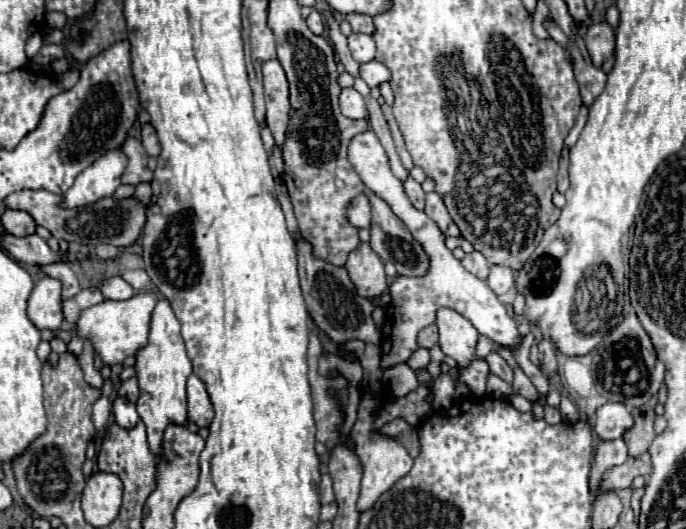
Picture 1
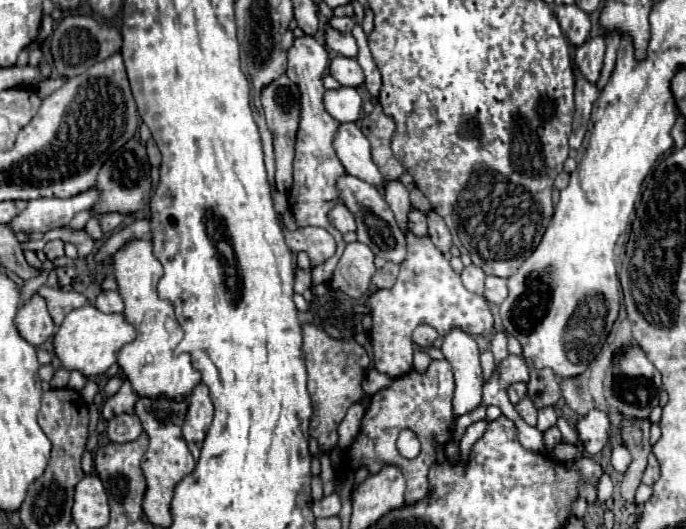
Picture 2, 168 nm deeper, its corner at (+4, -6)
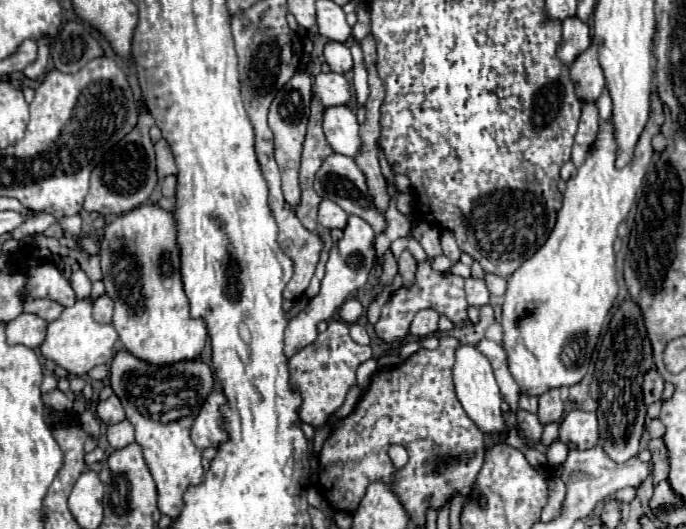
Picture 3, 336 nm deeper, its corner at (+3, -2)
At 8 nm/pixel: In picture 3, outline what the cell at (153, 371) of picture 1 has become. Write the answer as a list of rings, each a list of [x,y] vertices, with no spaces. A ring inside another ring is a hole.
[[[155,205],[129,211],[103,229],[99,255],[105,291],[115,299],[113,327],[125,351],[157,367],[195,361],[205,347],[207,329],[201,319],[189,317],[189,303],[179,279],[173,215]]]

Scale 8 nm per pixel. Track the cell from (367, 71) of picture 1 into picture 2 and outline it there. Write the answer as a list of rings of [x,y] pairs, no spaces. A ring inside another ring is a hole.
[[[338,55],[330,61],[330,73],[340,85],[358,87],[360,83],[364,83],[364,73],[362,73],[362,67],[358,65],[358,61],[344,57],[344,55]]]

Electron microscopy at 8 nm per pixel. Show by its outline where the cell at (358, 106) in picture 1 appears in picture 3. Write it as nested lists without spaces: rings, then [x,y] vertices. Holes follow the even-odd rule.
[[[319,73],[315,77],[313,93],[319,95],[323,107],[339,107],[339,105],[349,105],[353,91],[345,75],[339,73]]]

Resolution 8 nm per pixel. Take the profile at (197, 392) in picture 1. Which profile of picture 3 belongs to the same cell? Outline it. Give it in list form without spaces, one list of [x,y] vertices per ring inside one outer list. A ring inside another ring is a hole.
[[[211,391],[205,399],[195,423],[191,427],[191,441],[203,451],[205,447],[217,447],[227,435],[219,429],[219,407],[225,403],[223,393]]]

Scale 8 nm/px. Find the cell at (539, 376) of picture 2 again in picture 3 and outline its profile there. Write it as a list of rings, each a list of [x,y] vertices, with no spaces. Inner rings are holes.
[[[549,389],[543,395],[539,395],[539,421],[551,423],[551,421],[559,421],[563,415],[563,401],[559,397],[559,389]]]

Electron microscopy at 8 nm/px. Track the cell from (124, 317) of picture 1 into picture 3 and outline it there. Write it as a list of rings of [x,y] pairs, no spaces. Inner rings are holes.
[[[75,301],[75,305],[65,307],[63,315],[49,323],[47,337],[41,345],[41,353],[47,359],[53,359],[59,367],[67,369],[71,375],[85,375],[93,367],[101,363],[111,363],[115,357],[115,343],[117,343],[117,331],[113,325],[103,325],[93,319],[93,303],[91,301]]]

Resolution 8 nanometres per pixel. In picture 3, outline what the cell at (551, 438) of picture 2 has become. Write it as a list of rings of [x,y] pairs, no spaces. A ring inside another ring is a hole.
[[[559,439],[553,441],[553,443],[547,447],[547,451],[545,451],[545,455],[547,455],[547,463],[553,465],[553,467],[561,465],[561,463],[567,459],[567,451],[569,451],[569,449],[567,449],[565,443],[561,443]]]

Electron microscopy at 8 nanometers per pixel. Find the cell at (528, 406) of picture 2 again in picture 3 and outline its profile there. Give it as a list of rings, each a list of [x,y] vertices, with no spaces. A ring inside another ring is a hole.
[[[519,409],[519,411],[517,411],[517,427],[521,429],[521,433],[523,433],[529,441],[539,441],[539,439],[541,439],[543,425],[539,423],[539,417],[537,417],[537,415]]]

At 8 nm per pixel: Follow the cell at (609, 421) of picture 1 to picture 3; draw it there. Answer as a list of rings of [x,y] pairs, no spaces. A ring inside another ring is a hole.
[[[581,409],[571,411],[559,427],[559,439],[563,439],[563,443],[567,445],[571,443],[577,449],[595,447],[599,443],[597,415],[589,411],[581,411]]]

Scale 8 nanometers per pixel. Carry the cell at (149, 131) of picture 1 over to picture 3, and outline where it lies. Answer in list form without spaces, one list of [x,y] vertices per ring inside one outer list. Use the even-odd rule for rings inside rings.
[[[165,139],[155,143],[155,153],[157,153],[157,175],[159,175],[159,181],[165,179],[167,175],[175,175],[173,153],[171,153],[171,149],[169,149]]]

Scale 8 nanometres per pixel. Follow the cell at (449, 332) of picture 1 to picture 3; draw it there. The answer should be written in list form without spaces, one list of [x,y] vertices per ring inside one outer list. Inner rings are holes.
[[[461,343],[455,351],[455,367],[453,367],[453,381],[455,381],[455,391],[457,399],[461,401],[465,413],[473,419],[473,423],[483,431],[483,433],[503,433],[505,431],[505,421],[501,409],[501,393],[493,377],[493,369],[489,359],[469,343]]]

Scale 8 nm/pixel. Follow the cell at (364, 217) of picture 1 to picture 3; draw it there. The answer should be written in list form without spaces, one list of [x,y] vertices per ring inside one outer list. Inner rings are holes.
[[[325,199],[319,207],[319,223],[327,229],[343,229],[347,225],[347,213],[337,203]]]

